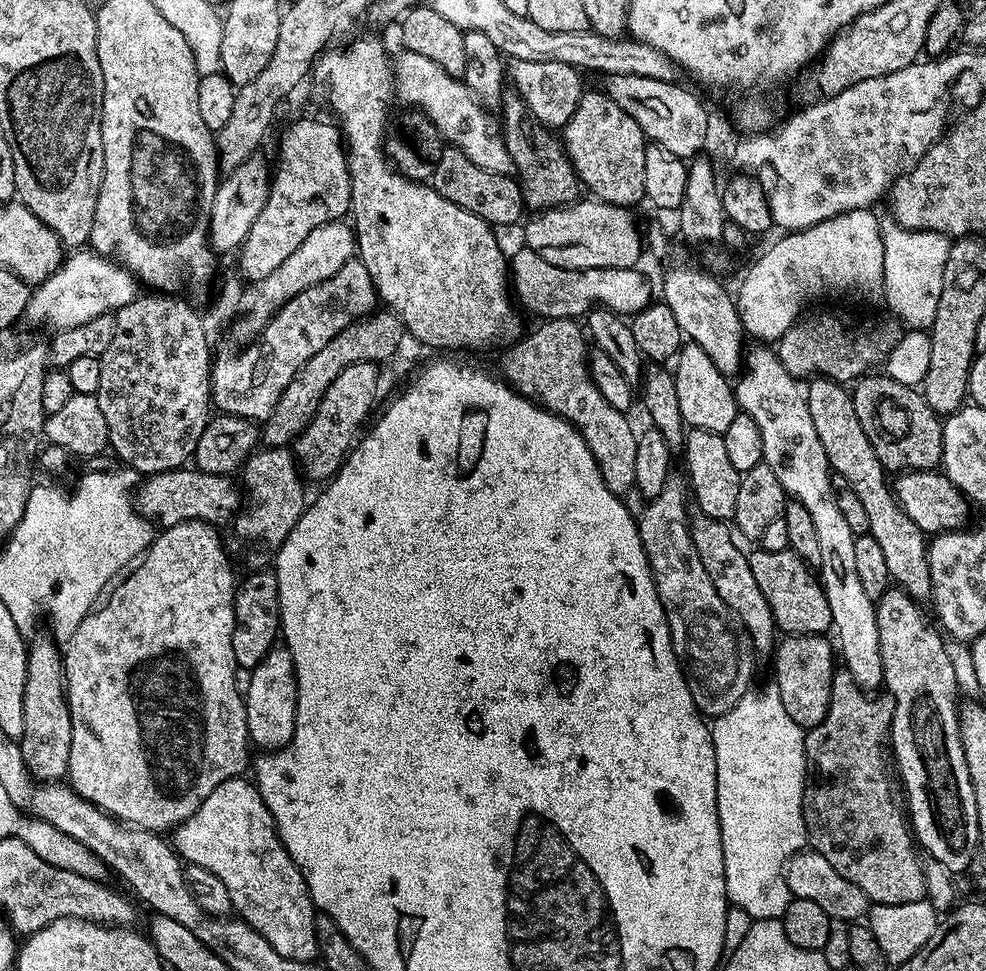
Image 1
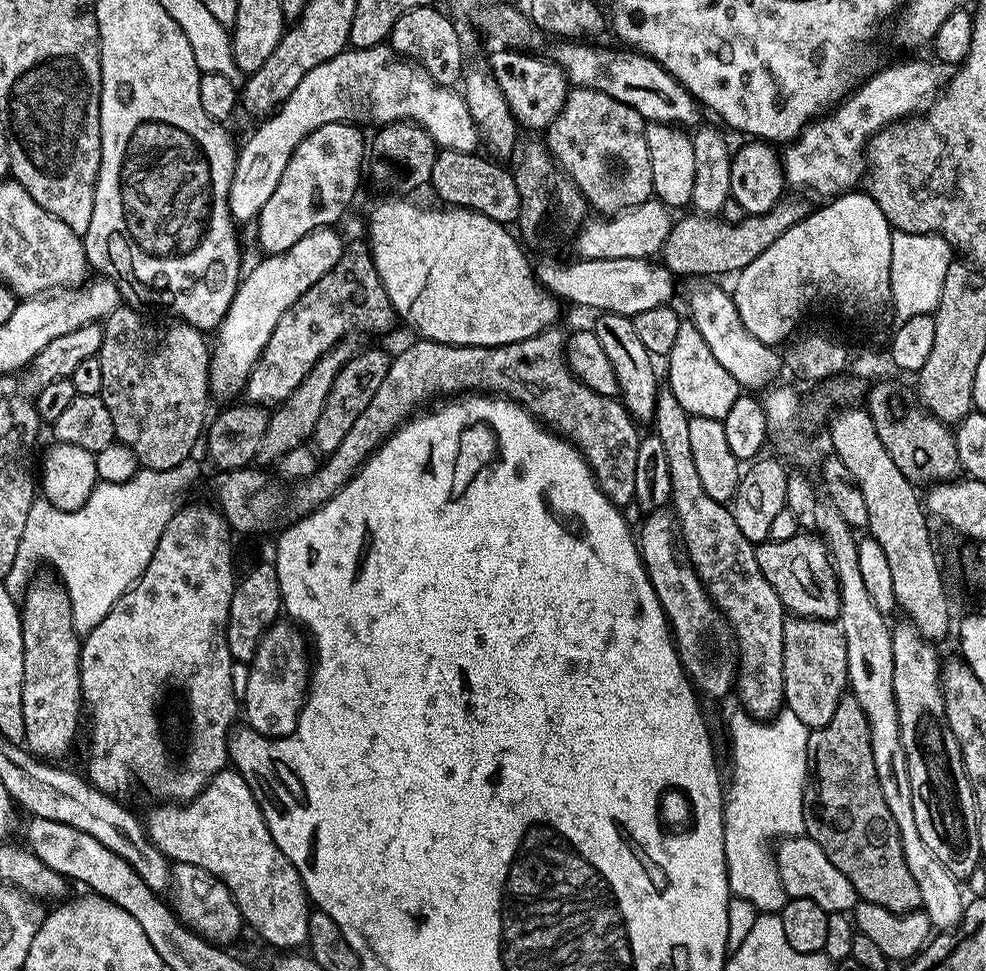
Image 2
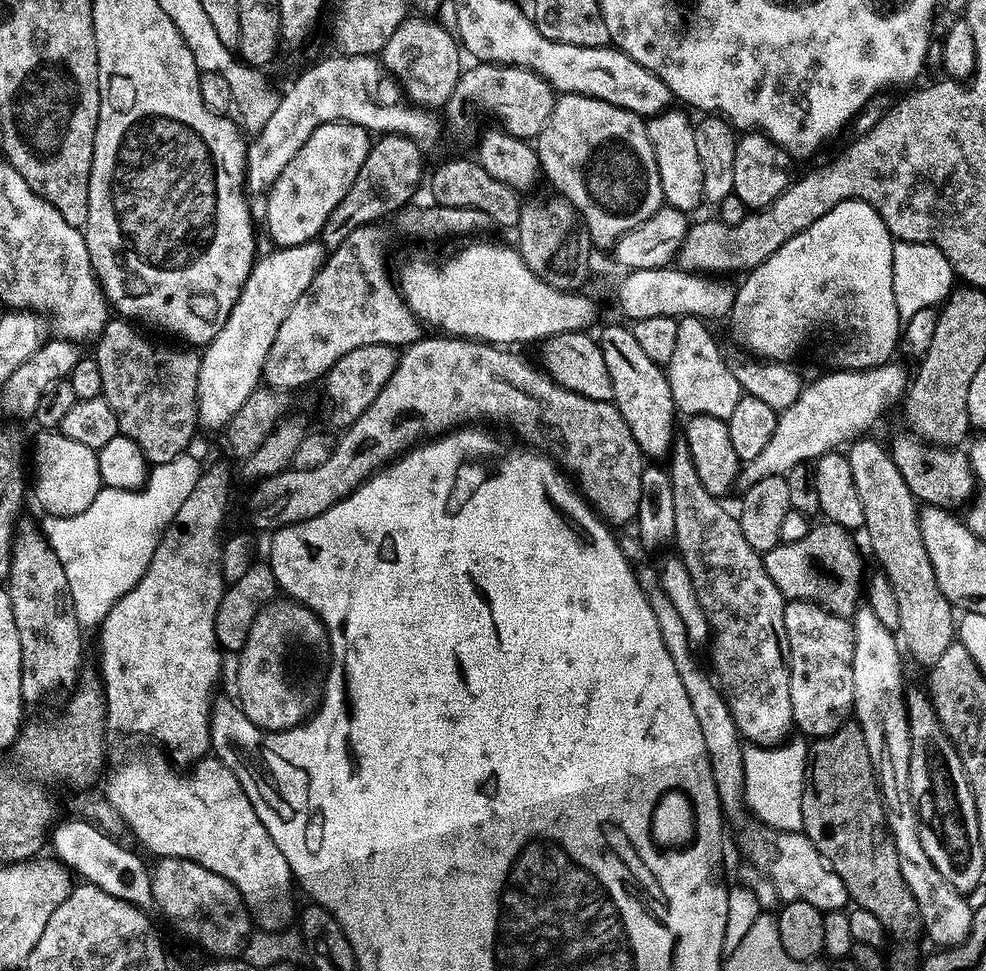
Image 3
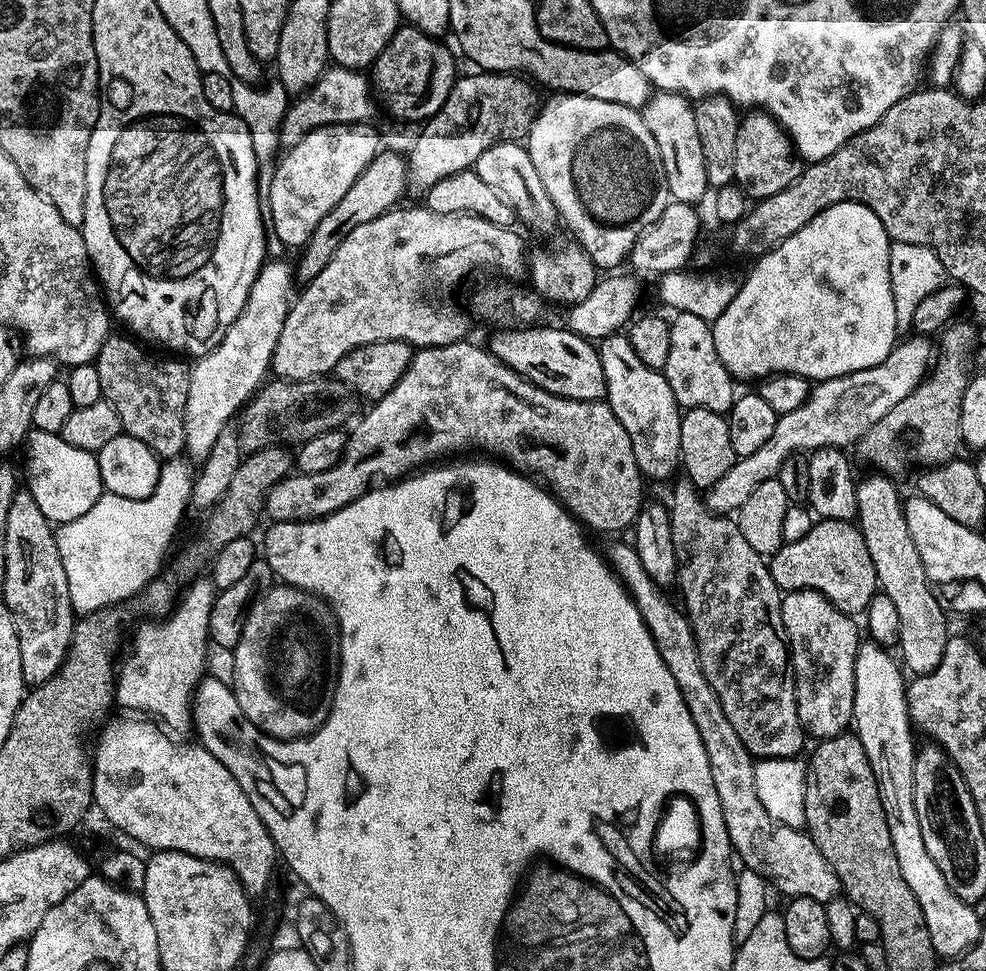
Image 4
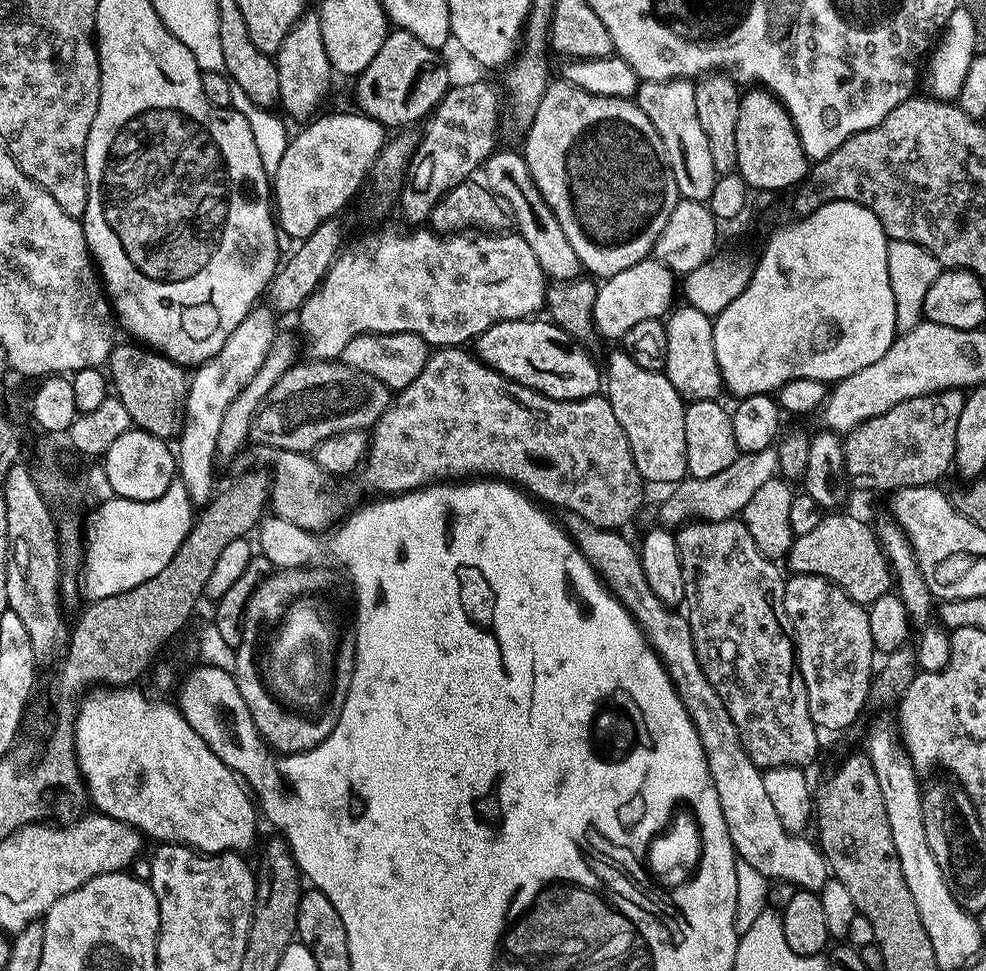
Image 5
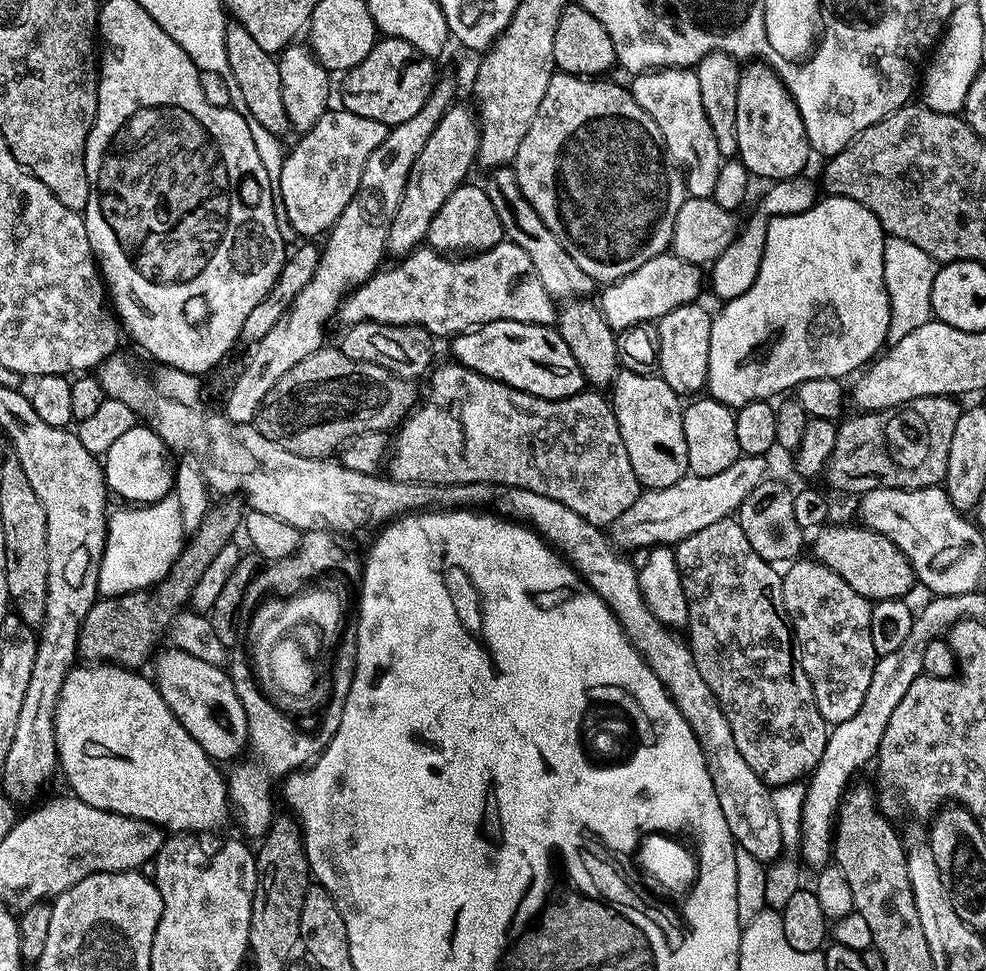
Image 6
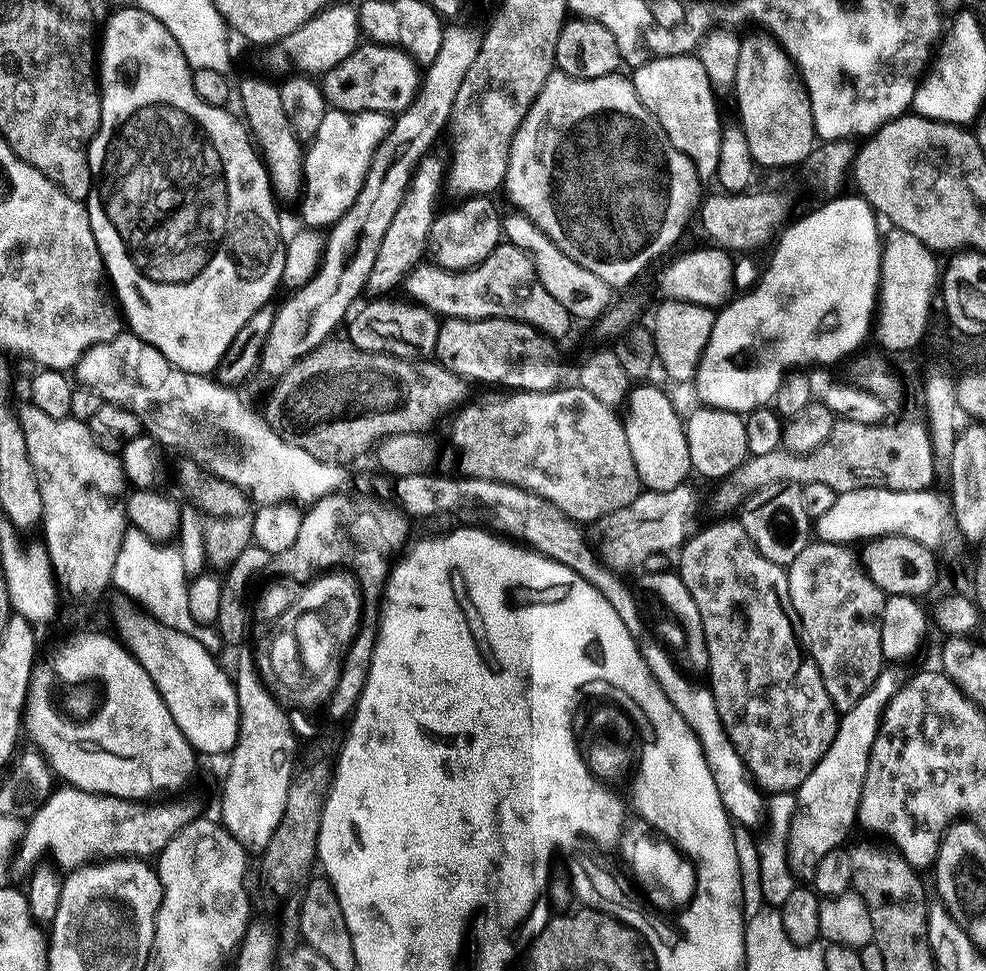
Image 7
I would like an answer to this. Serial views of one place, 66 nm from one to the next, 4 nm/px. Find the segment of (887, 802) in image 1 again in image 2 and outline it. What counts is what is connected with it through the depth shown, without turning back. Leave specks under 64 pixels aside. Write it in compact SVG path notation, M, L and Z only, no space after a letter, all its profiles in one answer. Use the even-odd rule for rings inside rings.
M851 694L840 697L834 718L826 726L808 733L804 814L808 839L818 842L826 858L850 878L861 901L877 903L894 913L920 908L922 893L906 866L898 826L882 798L882 786L878 786L868 719Z

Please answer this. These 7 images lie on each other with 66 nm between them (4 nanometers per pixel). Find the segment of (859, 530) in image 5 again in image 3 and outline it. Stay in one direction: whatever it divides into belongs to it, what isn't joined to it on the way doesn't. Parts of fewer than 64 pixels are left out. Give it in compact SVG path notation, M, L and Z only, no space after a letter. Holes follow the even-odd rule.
M820 522L817 528L816 525L809 527L806 538L789 544L776 543L769 552L763 553L766 574L770 574L774 586L788 600L811 600L835 616L851 617L866 580L864 564L852 536L847 528Z

